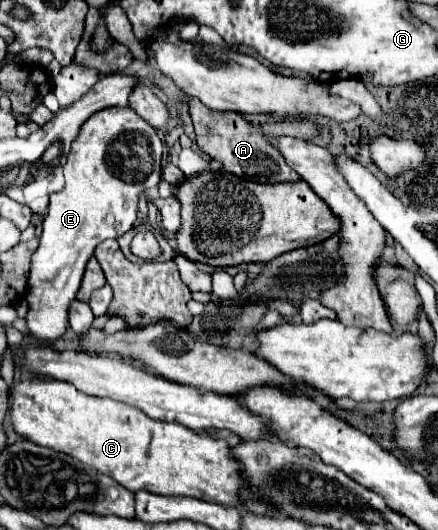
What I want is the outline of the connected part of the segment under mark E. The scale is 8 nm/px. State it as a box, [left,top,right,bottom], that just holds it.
[25,108,163,344]

